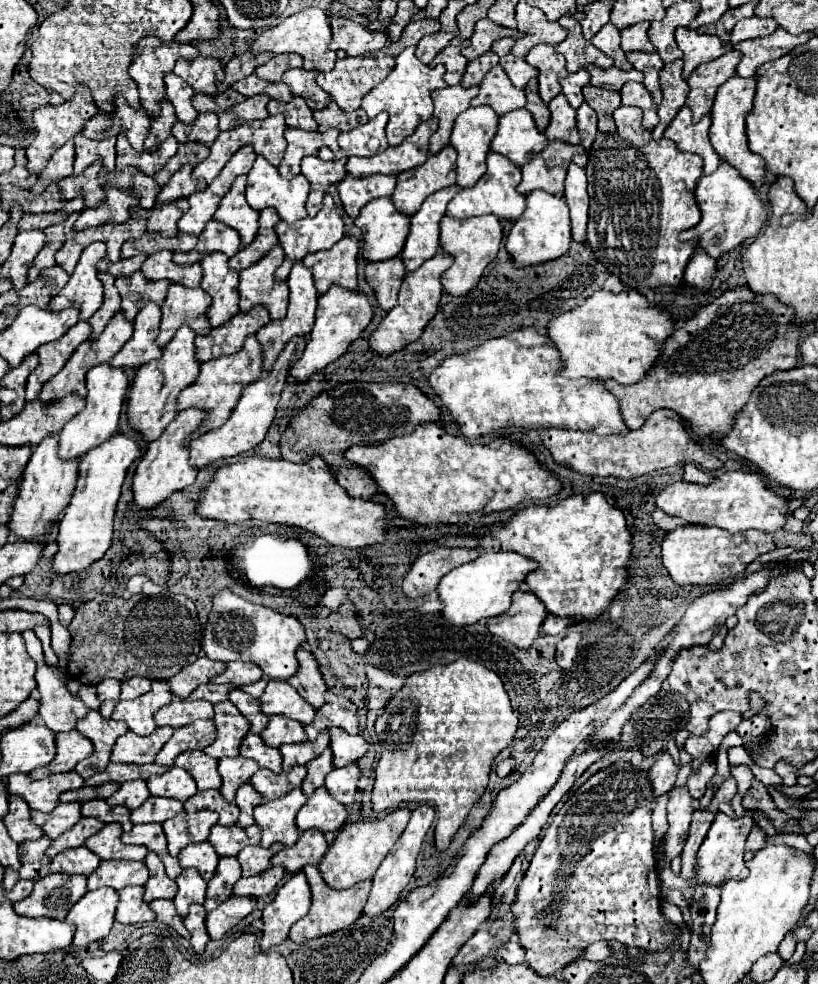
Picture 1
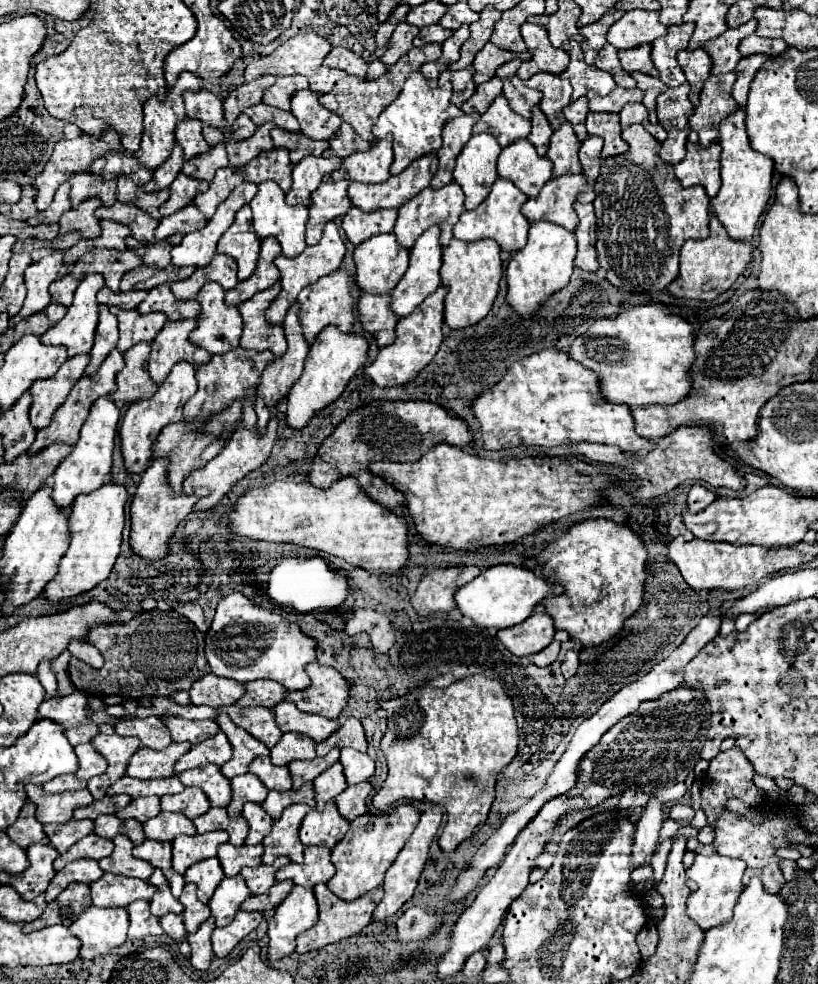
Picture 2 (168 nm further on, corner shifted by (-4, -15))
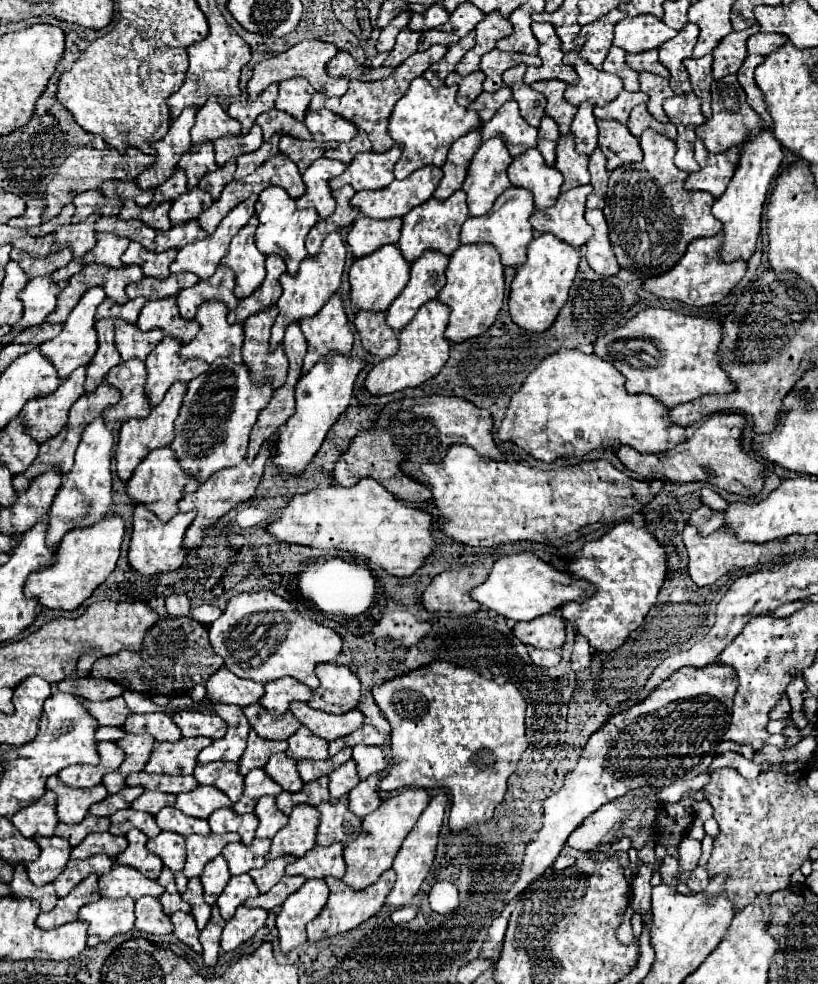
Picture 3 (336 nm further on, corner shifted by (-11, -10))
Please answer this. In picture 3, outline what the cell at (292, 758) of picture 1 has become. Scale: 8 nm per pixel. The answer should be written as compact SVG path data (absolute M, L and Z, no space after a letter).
M343 748L339 754L335 754L327 760L301 760L301 762L297 762L297 768L299 768L303 782L313 782L321 776L331 774L335 768L339 768L347 760L351 760L351 748Z

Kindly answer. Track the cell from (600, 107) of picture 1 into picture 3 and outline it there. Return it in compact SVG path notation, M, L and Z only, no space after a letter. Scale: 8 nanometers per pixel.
M597 120L597 126L599 126L599 148L607 158L607 170L641 162L643 152L639 148L639 140L627 130L625 124L613 120Z

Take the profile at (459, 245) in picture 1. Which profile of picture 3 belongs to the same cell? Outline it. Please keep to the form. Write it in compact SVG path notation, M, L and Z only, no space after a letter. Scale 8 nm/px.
M465 244L449 256L447 266L447 284L439 292L437 300L449 306L449 324L445 338L451 344L465 342L469 338L481 336L489 326L493 326L505 298L505 280L503 266L497 250L491 244Z

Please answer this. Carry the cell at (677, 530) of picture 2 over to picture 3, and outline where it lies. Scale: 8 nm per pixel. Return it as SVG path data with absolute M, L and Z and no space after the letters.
M701 506L697 512L691 514L691 524L697 526L703 534L711 534L713 530L717 530L725 524L725 516L723 516L723 512L711 510L709 506Z

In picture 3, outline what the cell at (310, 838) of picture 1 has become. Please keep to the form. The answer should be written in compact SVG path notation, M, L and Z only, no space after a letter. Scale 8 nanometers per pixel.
M335 842L331 846L313 846L305 856L297 858L297 862L289 864L287 874L301 874L305 878L325 878L335 876L343 878L345 862L343 862L343 844Z

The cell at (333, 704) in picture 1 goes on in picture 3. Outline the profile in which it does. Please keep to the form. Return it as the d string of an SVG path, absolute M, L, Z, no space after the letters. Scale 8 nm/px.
M365 724L363 728L359 728L359 730L355 730L353 734L349 734L349 736L343 736L343 738L339 738L339 740L333 740L331 744L329 744L329 756L335 756L341 748L345 748L345 746L349 746L349 748L353 748L353 746L357 746L357 744L369 744L369 746L383 746L387 742L387 734L383 734L383 732L379 732L375 726L371 726L371 724Z

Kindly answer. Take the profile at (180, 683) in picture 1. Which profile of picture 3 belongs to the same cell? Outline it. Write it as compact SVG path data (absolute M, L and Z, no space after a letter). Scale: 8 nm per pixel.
M229 668L217 670L207 682L207 698L215 702L225 704L237 704L237 706L251 706L261 700L261 694L265 694L263 684L257 684L253 680L237 678Z

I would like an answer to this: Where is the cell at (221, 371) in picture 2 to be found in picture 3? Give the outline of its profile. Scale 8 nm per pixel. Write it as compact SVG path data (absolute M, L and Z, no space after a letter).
M217 358L205 374L197 376L195 380L187 384L187 392L175 422L175 438L171 442L173 452L177 454L177 460L181 462L181 470L185 470L185 474L193 474L193 478L201 484L209 476L213 476L213 472L217 470L239 466L247 452L251 428L257 422L259 412L269 404L271 396L273 396L271 386L255 384L245 364L233 364L229 358Z

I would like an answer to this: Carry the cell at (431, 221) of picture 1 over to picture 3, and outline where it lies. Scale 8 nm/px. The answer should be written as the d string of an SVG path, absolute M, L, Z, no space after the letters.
M427 250L413 262L411 280L387 310L387 324L391 330L397 332L407 326L425 302L437 298L445 286L445 268L447 256L433 250Z

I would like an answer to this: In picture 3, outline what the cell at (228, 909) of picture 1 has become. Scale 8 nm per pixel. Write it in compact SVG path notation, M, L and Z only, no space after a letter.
M239 906L235 916L225 924L221 934L221 948L225 952L235 950L239 944L249 940L267 920L267 912L263 908L247 908Z

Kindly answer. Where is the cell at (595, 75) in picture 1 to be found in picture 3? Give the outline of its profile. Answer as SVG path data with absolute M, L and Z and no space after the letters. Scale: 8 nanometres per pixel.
M623 90L607 106L603 106L603 108L595 106L593 114L599 120L617 120L617 122L625 124L627 118L629 118L629 114L631 114L631 110L635 106L639 106L639 104L647 104L647 94L645 92L627 92L627 90Z

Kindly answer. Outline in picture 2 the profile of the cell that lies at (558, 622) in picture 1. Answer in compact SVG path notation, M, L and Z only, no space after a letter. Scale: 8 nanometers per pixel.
M554 639L546 649L538 651L538 653L534 655L534 663L536 663L538 667L546 667L546 665L550 665L550 663L554 663L554 661L558 659L558 653L560 653L560 641Z

